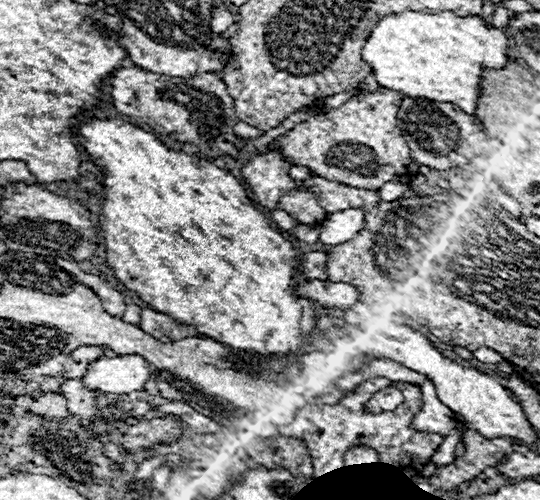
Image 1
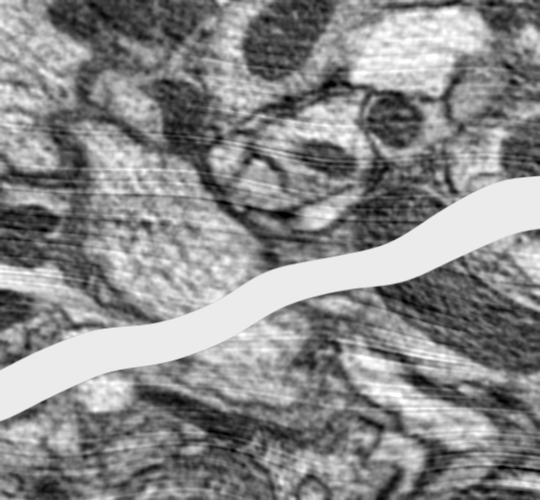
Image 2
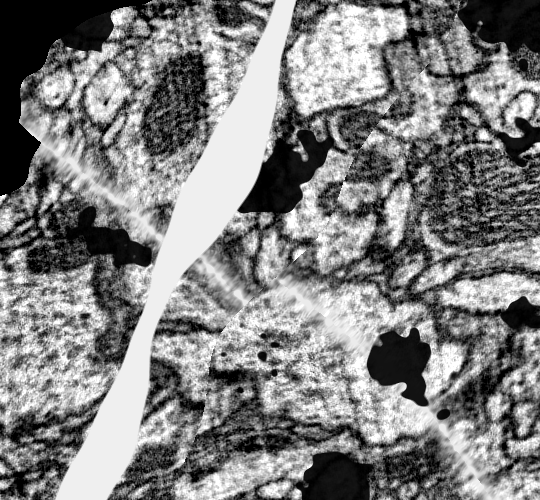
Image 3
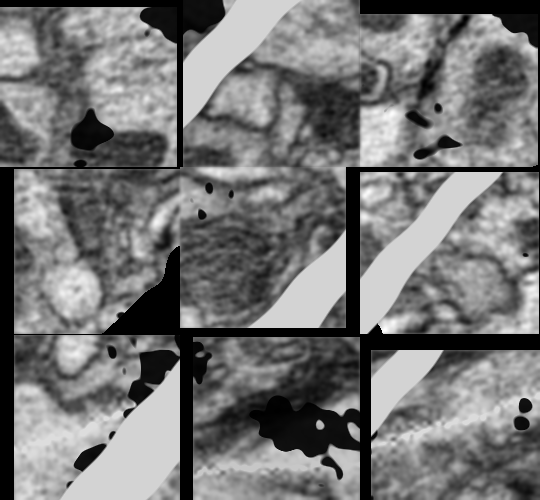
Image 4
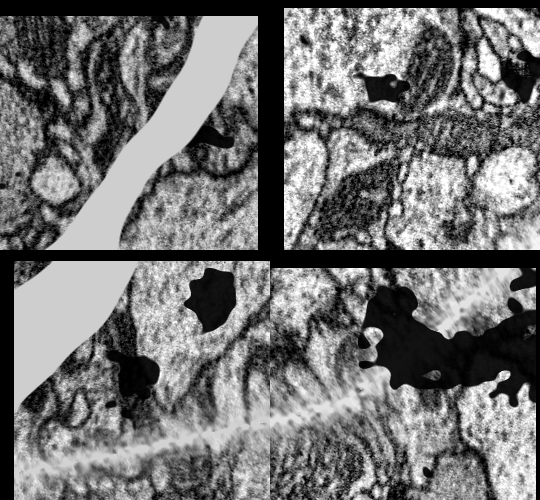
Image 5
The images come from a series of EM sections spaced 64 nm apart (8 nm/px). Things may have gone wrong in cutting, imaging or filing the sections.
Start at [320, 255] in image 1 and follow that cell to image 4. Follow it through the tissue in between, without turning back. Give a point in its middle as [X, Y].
[293, 211]

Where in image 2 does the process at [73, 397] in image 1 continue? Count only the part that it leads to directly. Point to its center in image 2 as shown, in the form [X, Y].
[67, 442]

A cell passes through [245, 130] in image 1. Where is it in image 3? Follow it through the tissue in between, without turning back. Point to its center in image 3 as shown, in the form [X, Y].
[251, 243]

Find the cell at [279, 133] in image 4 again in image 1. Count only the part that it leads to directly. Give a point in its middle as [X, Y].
[268, 174]

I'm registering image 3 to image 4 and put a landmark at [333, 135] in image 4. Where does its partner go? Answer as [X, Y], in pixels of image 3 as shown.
[224, 241]

